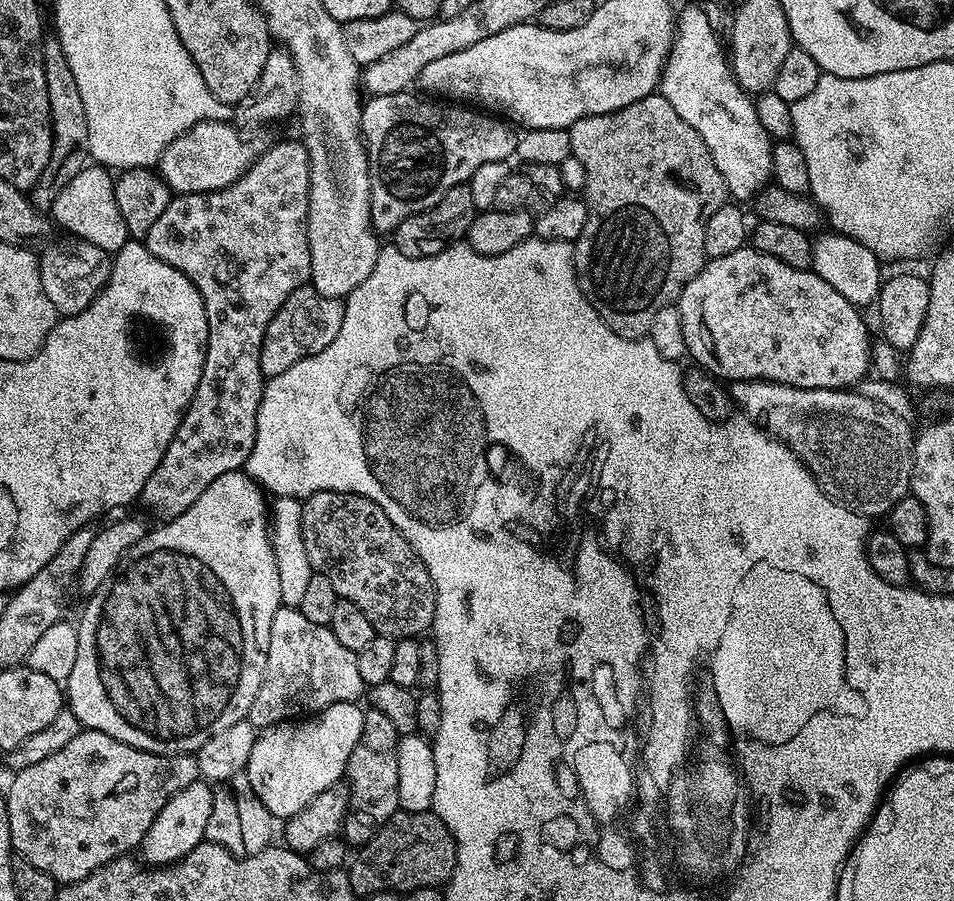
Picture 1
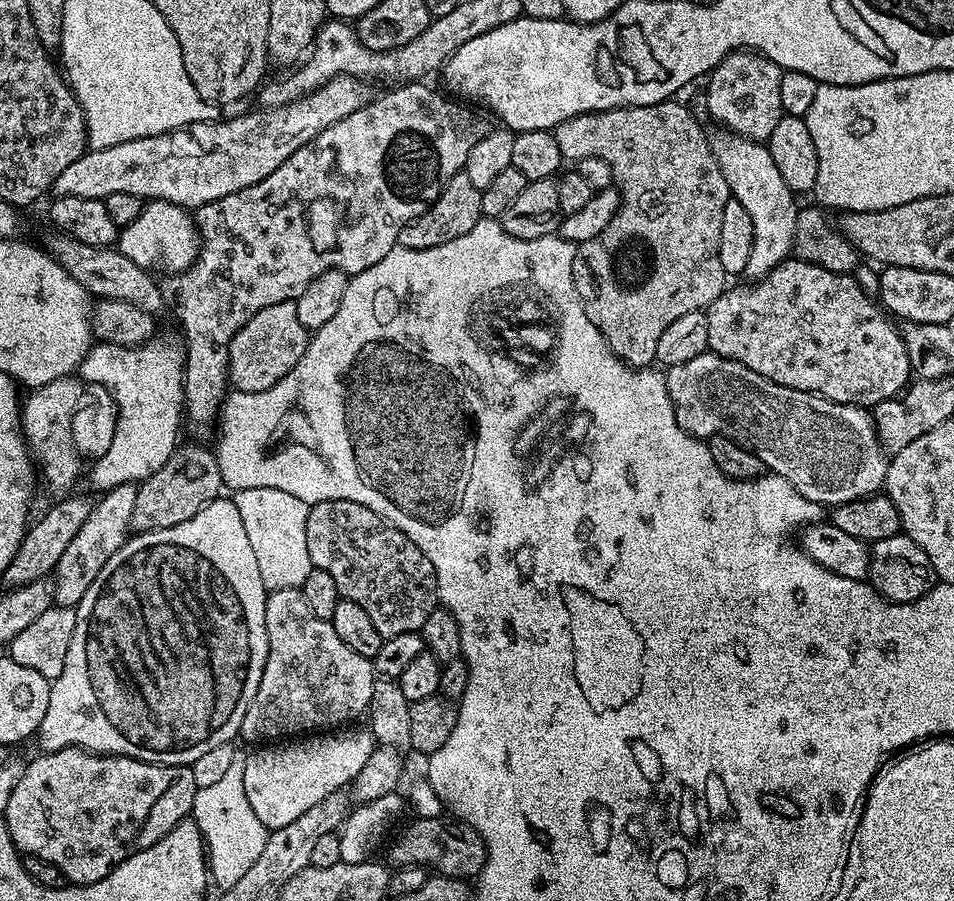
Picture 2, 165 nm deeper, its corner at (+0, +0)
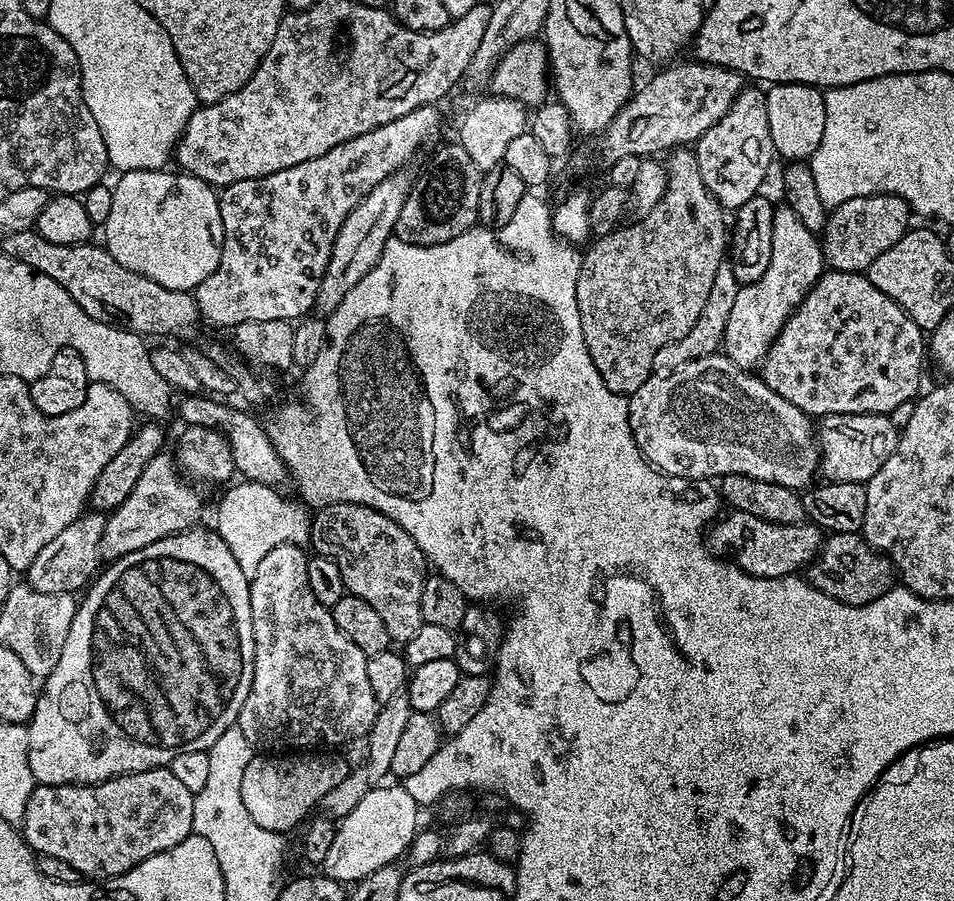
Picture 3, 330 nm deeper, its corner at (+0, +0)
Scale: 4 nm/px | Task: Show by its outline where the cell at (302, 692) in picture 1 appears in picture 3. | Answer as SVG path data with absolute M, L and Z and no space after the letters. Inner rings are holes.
M280 545L275 546L258 565L258 570L254 572L252 580L249 580L250 586L250 618L252 619L252 629L254 630L254 676L250 686L250 694L246 694L246 702L242 702L242 710L238 727L242 734L246 734L246 742L250 742L253 749L267 750L272 754L284 754L289 750L320 750L323 744L341 744L347 745L357 738L367 737L370 726L374 726L376 713L378 711L378 701L374 698L374 690L370 690L370 678L366 675L366 662L368 657L338 630L338 626L332 617L331 608L322 606L318 598L310 591L310 581L306 575L306 566L308 565L309 553L303 547L298 545Z

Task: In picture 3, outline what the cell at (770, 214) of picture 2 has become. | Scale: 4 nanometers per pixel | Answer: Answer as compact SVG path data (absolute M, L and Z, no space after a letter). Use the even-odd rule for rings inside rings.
M790 207L776 208L773 241L770 245L770 266L766 266L766 274L762 274L758 282L739 285L732 292L730 318L726 318L723 355L745 370L755 369L755 364L756 367L763 365L764 355L778 338L782 326L826 271L821 241L806 228Z

